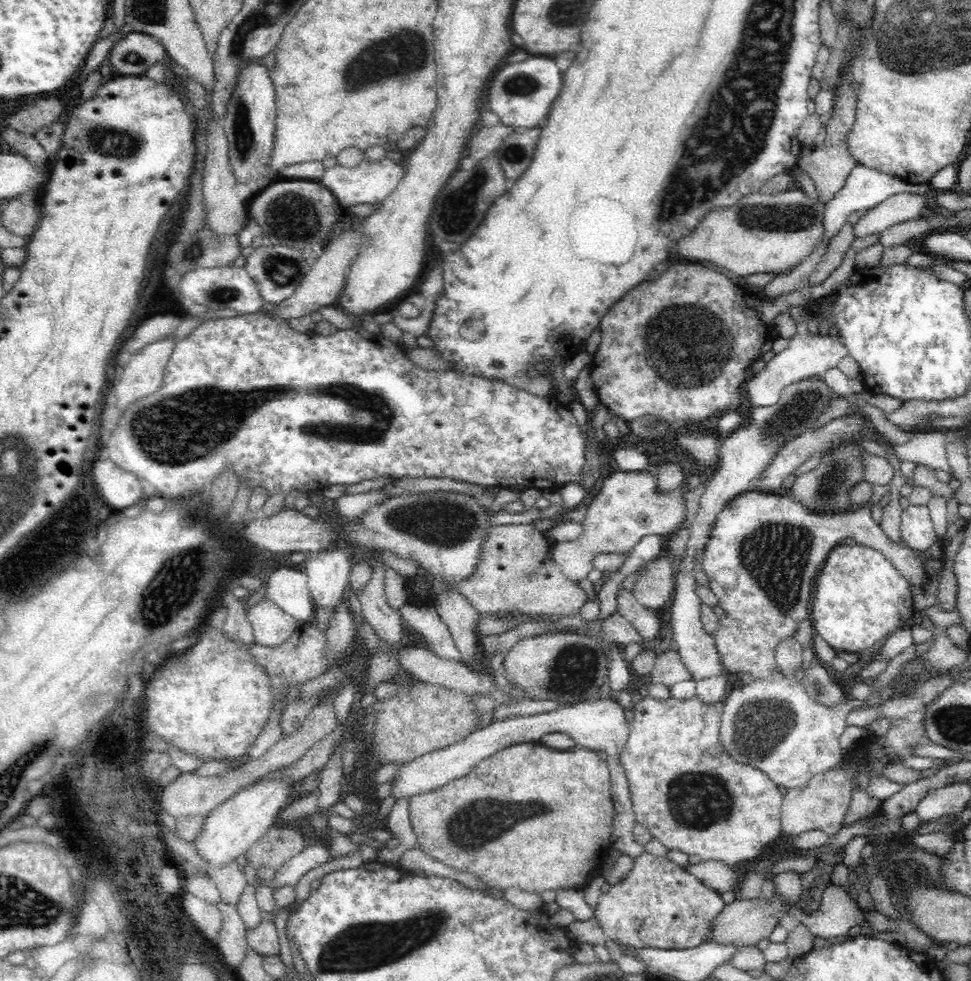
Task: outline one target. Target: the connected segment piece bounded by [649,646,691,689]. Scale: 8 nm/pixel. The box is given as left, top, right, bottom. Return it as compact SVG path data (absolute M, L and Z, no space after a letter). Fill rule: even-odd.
M675 646L667 651L657 653L656 662L649 675L650 683L664 684L669 689L682 680L691 680L691 674L684 666Z

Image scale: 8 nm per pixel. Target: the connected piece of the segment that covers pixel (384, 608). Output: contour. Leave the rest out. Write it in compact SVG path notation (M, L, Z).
M374 560L376 566L373 570L372 580L358 592L358 598L361 602L363 618L372 626L379 640L383 640L387 646L402 646L402 621L398 610L392 609L386 601L384 593L385 566L384 561Z

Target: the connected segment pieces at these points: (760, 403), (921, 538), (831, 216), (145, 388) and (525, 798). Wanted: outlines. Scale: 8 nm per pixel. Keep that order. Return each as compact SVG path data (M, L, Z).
M796 324L796 334L788 341L788 346L782 352L776 354L766 367L758 372L752 380L746 382L746 400L740 408L751 409L776 404L780 399L781 392L792 381L807 379L810 376L823 376L825 371L837 368L838 364L849 355L846 347L838 341L833 334L815 333L808 331L806 324Z
M910 504L901 514L900 538L909 549L926 550L938 539L933 526L928 505Z
M856 164L856 166L850 170L848 176L846 176L846 182L844 182L844 186L840 188L840 192L836 192L834 198L830 198L828 202L822 204L824 236L822 236L822 240L818 241L826 244L828 240L840 232L840 228L844 226L846 219L853 212L858 212L858 210L868 211L870 208L878 206L880 202L884 202L886 198L896 196L896 194L900 194L900 192L907 192L908 194L910 194L910 192L912 194L924 193L930 188L930 185L929 182L926 182L926 184L904 183L900 178L896 178L885 172Z
M166 338L144 346L132 355L124 367L124 373L117 378L113 393L117 412L120 414L132 401L154 393L162 384L168 360L173 355L174 342Z
M538 742L513 744L512 746L491 754L487 759L481 760L472 771L462 779L455 779L445 786L436 788L426 794L411 796L410 820L413 832L416 834L417 847L434 860L442 862L452 870L469 872L481 878L487 888L505 891L508 888L517 888L532 894L542 894L546 890L566 890L566 888L585 887L589 881L598 875L606 861L606 855L611 849L612 826L614 820L614 806L611 798L611 773L608 763L599 753L580 745L571 749L556 749L552 745L540 745Z

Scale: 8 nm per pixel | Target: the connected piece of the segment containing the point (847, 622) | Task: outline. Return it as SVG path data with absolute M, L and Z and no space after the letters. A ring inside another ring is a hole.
M844 543L836 545L825 558L825 563L814 580L809 616L813 622L814 633L835 652L854 652L860 654L868 648L879 647L894 634L898 628L909 627L906 620L912 618L915 608L912 606L912 594L908 581L902 577L892 561L878 549L865 545L850 546Z

